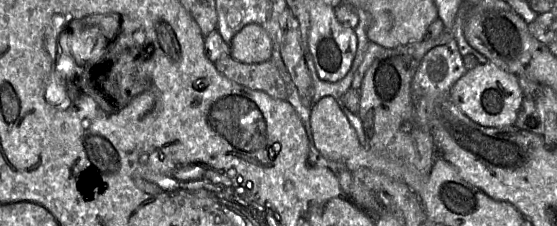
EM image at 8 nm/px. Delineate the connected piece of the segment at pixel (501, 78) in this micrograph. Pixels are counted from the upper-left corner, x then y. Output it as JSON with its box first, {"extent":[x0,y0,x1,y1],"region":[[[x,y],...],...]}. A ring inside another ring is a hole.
{"extent":[450,63,524,128],"region":[[[491,63],[468,70],[450,91],[450,100],[467,117],[481,126],[494,128],[514,125],[524,97],[518,77]]]}

